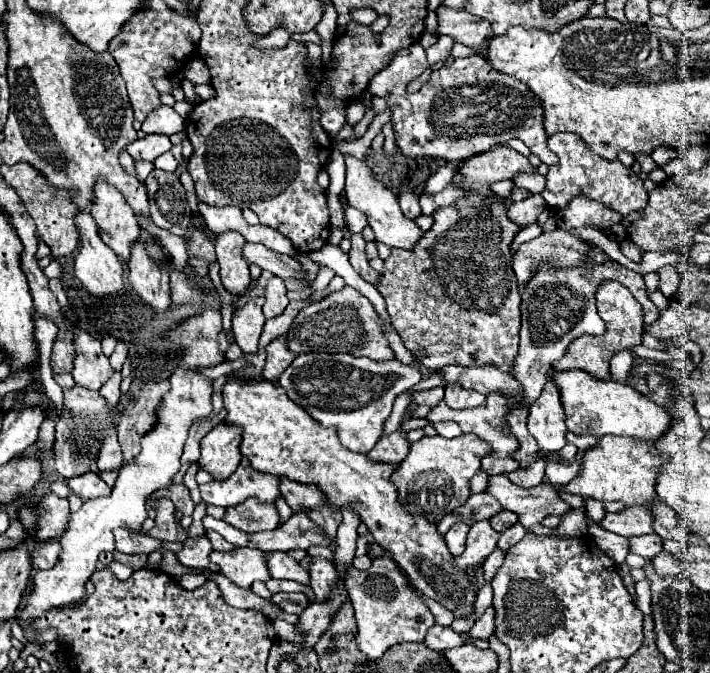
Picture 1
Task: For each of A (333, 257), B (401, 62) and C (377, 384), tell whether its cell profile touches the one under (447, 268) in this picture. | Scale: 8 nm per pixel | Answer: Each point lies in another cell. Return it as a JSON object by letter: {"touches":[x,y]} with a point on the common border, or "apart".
{"A":{"touches":[383,302]},"B":{"touches":[485,152]},"C":{"touches":[421,364]}}

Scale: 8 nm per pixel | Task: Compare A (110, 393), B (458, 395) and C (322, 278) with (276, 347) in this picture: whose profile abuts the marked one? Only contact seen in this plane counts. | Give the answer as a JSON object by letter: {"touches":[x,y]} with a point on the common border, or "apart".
{"A":"apart","B":"apart","C":"apart"}

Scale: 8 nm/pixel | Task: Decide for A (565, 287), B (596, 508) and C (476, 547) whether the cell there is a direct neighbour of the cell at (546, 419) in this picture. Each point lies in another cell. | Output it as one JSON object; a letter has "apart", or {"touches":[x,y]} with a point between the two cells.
{"A":{"touches":[540,392]},"B":"apart","C":"apart"}

